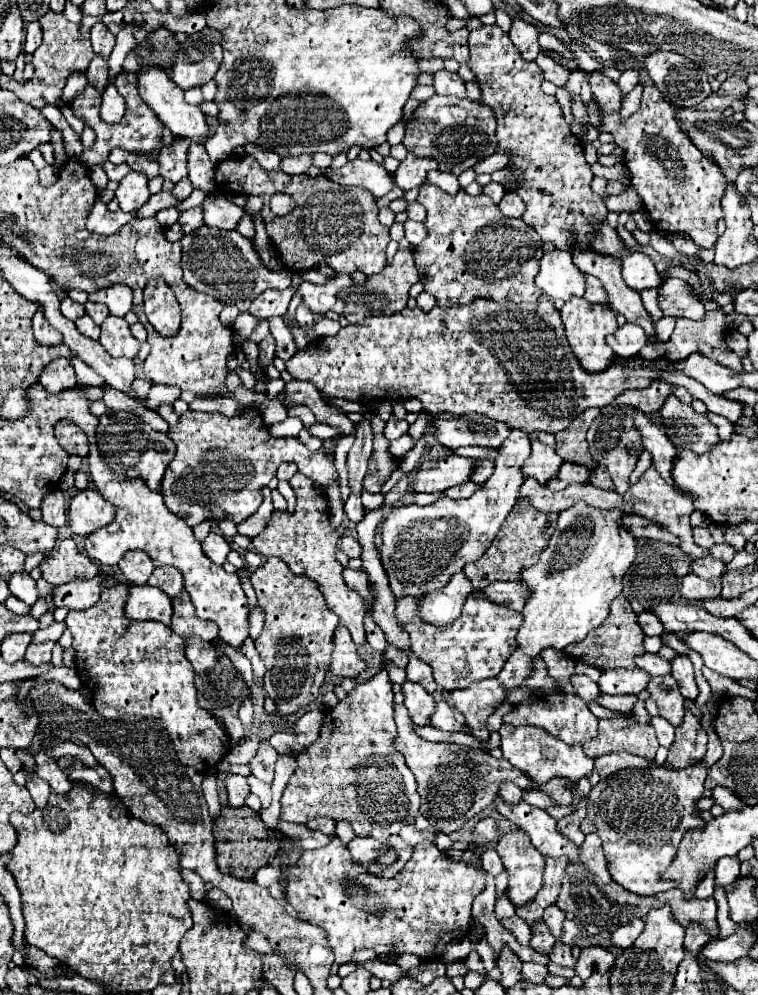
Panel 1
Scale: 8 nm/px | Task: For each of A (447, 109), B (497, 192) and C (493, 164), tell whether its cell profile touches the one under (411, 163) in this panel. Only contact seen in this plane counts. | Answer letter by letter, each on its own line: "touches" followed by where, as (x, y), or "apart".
A: touches (425, 157)
B: apart
C: apart

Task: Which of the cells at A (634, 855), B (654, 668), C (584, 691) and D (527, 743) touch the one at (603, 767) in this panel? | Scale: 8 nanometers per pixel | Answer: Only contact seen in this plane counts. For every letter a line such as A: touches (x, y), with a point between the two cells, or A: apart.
A: touches (625, 768)
B: apart
C: apart
D: touches (593, 768)

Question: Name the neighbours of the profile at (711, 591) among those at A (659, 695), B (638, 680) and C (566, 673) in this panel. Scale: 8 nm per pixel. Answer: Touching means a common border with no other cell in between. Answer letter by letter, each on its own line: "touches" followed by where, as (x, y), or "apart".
A: apart
B: apart
C: apart

